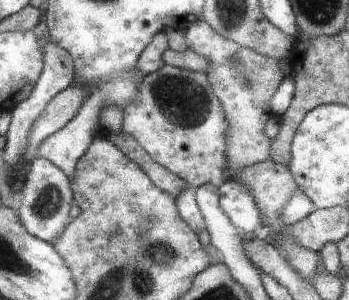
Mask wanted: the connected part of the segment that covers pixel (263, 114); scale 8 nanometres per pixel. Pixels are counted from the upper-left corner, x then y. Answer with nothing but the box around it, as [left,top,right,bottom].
[183,19,288,175]

